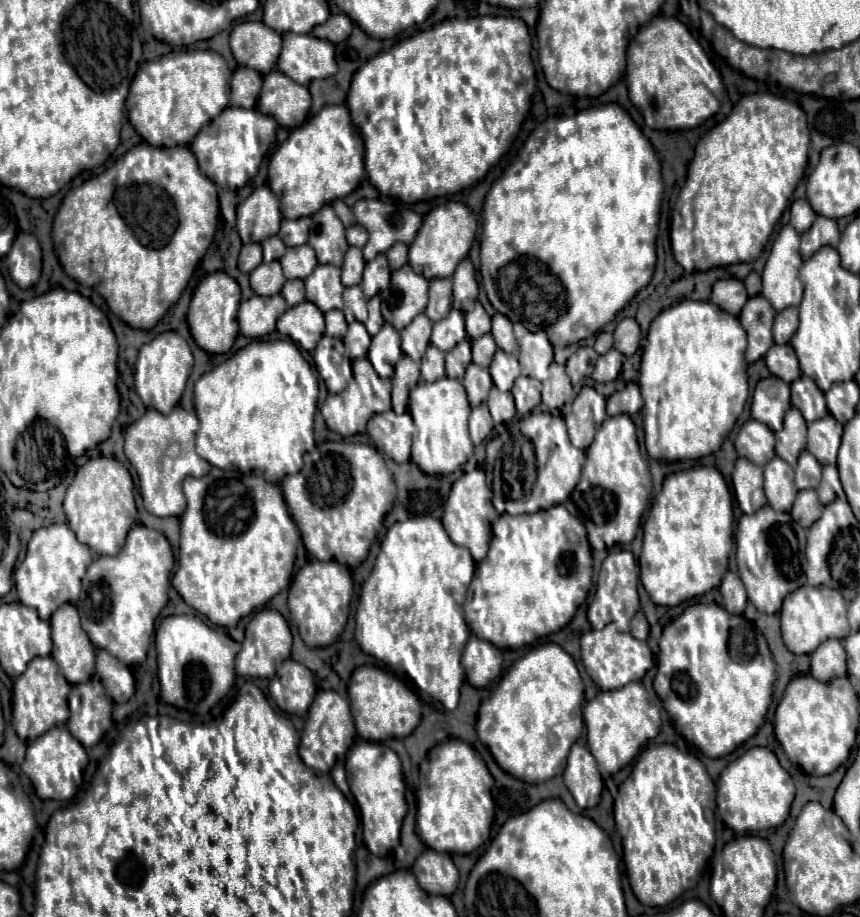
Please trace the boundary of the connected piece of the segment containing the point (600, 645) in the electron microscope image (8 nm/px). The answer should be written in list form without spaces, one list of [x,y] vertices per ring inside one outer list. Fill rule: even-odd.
[[[609,623],[607,627],[595,631],[587,631],[581,637],[581,657],[587,673],[595,681],[597,687],[603,691],[611,691],[617,687],[623,687],[631,681],[641,681],[643,675],[653,667],[653,653],[647,645],[647,641],[635,639],[631,633],[617,631],[615,623]]]

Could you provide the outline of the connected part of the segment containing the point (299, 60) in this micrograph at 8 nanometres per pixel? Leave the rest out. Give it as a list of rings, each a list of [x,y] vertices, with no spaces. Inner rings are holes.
[[[285,33],[277,67],[301,85],[331,77],[337,73],[335,45],[311,35]]]

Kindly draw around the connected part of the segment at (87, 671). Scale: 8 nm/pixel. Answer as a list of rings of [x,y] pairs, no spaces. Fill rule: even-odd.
[[[65,603],[51,615],[51,639],[51,657],[57,661],[65,679],[71,685],[89,681],[95,671],[95,647],[85,635],[73,605]]]

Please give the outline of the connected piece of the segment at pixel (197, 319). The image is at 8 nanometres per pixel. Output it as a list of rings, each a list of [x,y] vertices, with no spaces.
[[[223,271],[209,273],[195,289],[189,313],[187,313],[187,323],[191,329],[193,339],[197,341],[199,349],[205,353],[227,353],[233,347],[233,341],[239,333],[237,325],[237,309],[241,303],[241,289],[233,277],[229,277]]]

